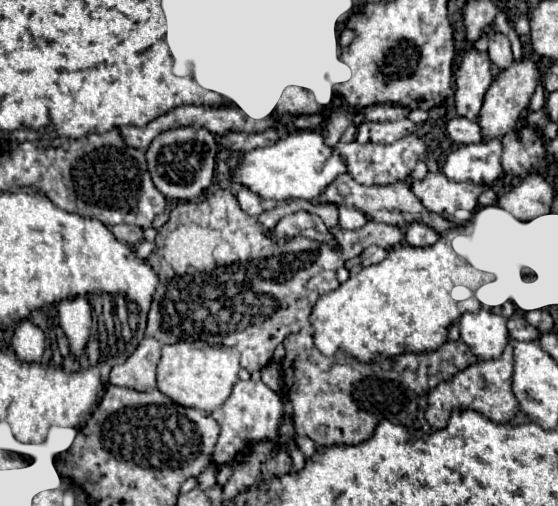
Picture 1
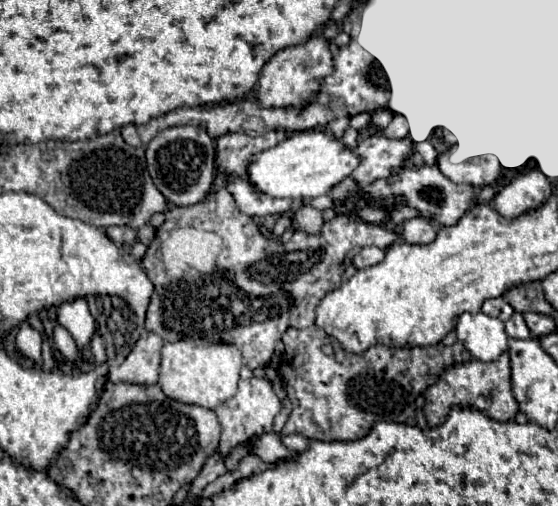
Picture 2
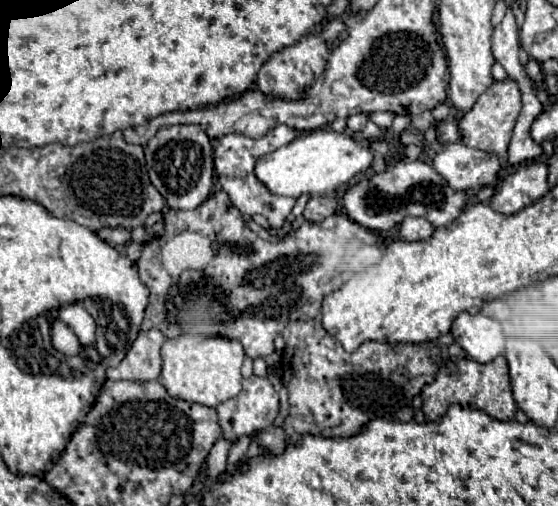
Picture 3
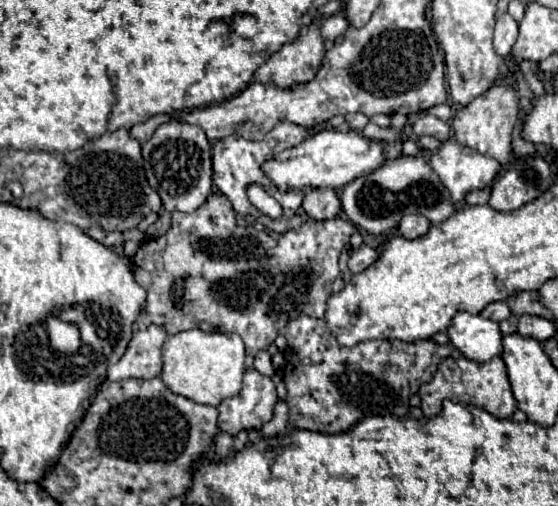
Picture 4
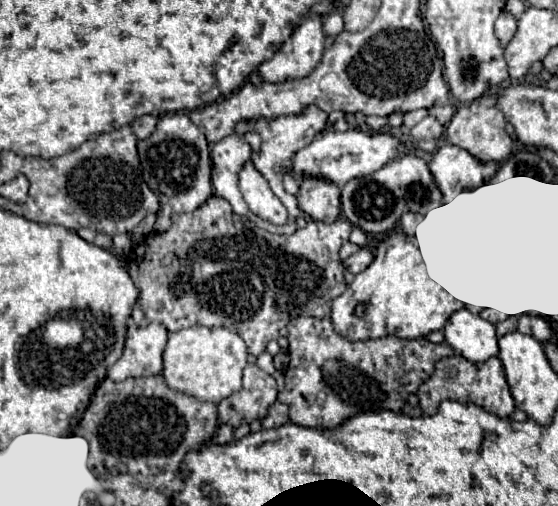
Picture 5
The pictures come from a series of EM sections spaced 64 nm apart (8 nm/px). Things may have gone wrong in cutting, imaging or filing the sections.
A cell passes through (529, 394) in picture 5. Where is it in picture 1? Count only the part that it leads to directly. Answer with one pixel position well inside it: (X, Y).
(543, 389)

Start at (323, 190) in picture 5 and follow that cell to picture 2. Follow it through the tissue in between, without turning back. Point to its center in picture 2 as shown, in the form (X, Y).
(311, 220)

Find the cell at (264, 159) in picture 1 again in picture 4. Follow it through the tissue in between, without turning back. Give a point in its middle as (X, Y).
(330, 159)

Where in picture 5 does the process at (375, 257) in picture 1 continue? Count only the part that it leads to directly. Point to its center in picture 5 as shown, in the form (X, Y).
(360, 261)

